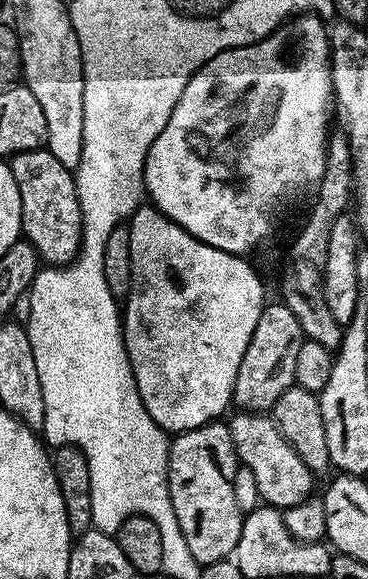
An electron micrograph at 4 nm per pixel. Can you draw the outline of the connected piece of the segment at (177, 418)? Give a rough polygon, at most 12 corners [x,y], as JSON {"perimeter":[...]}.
{"perimeter":[[130,216],[122,336],[156,425],[221,420],[268,302],[249,258]]}

